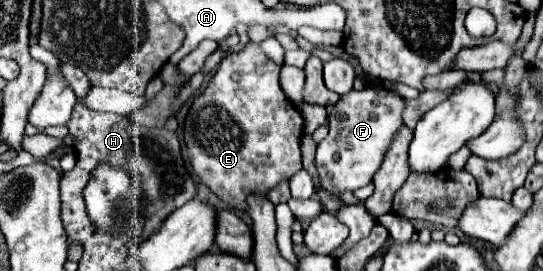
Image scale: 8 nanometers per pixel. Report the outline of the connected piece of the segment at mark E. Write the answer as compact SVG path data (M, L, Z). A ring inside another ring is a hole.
M248 42L244 50L228 54L220 62L206 90L194 98L184 120L184 142L194 174L210 188L212 194L238 212L246 212L246 200L250 194L264 196L280 180L288 180L302 168L300 140L304 136L304 118L280 88L280 68L282 66L276 66L264 52L260 52L258 44ZM234 72L240 74L238 80L232 80Z

